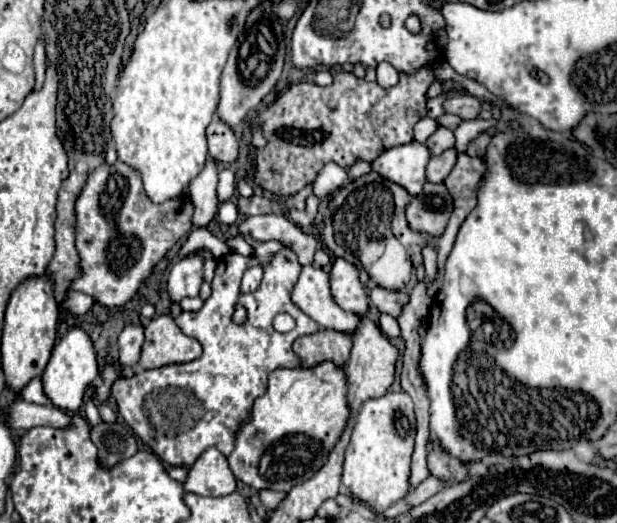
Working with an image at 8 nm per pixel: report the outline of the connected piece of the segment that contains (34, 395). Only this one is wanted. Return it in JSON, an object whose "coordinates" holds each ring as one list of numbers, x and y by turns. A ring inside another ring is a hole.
{"coordinates":[[35,378,31,380,23,392,21,392,21,398,29,403,46,404,49,402,47,396,43,394,43,386,41,386,41,378]]}

